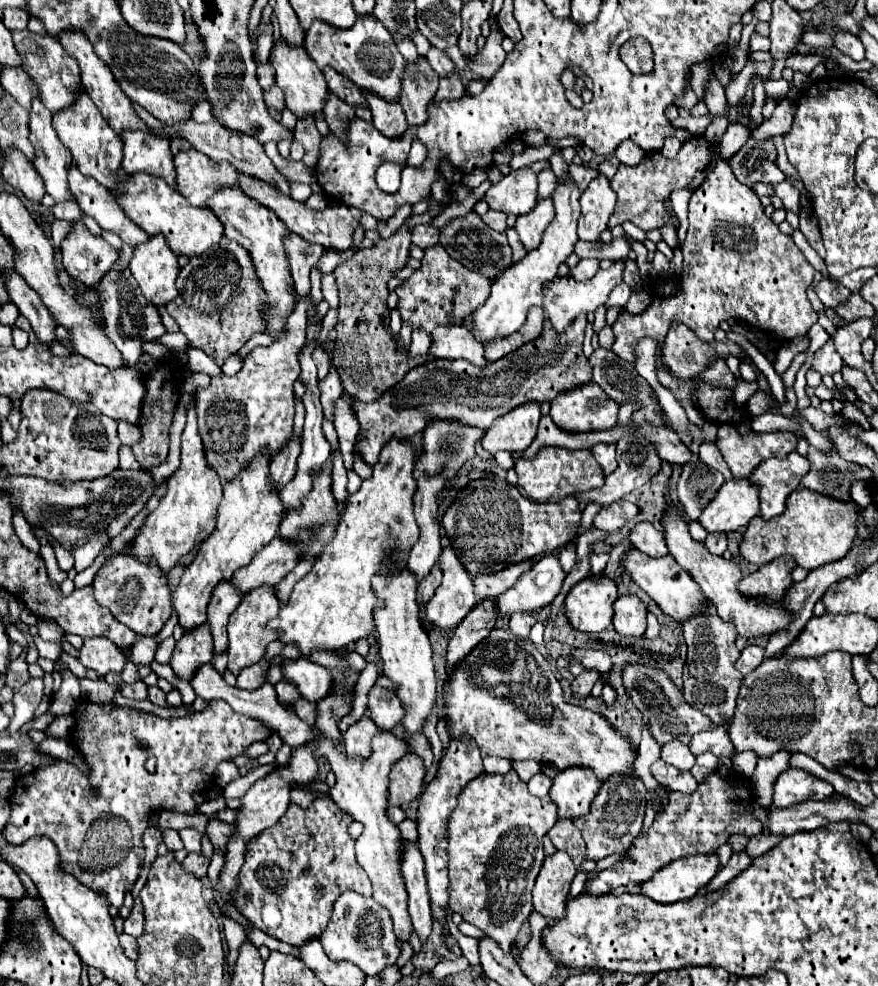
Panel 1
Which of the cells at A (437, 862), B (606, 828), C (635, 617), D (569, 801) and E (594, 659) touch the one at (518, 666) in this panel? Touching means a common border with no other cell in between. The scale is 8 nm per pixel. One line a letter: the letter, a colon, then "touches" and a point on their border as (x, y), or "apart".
A: touches (473, 741)
B: touches (617, 775)
C: apart
D: touches (583, 767)
E: apart

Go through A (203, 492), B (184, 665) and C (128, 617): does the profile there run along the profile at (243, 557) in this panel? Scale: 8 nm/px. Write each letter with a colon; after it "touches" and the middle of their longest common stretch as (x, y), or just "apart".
A: touches (216, 515)
B: touches (196, 627)
C: touches (171, 600)

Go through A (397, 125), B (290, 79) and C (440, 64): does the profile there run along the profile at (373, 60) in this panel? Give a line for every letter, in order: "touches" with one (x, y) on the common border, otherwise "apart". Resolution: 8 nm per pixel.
A: touches (381, 97)
B: touches (312, 58)
C: apart

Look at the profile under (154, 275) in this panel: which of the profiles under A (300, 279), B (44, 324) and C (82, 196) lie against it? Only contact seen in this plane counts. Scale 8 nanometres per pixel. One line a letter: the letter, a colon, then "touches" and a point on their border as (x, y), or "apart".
A: apart
B: apart
C: touches (142, 243)

